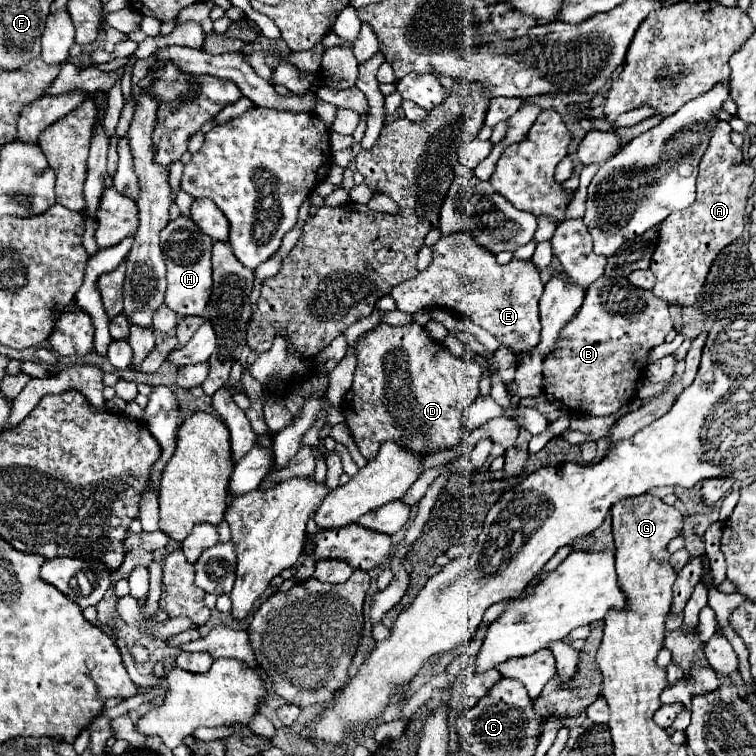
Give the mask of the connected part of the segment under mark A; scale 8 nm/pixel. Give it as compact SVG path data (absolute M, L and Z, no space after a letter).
M726 123L710 139L700 163L696 201L688 209L668 215L660 225L660 241L650 265L656 275L652 293L680 307L696 303L714 257L744 231L744 209L750 185L754 181L754 169L740 163L742 151L730 141L730 131L730 125Z

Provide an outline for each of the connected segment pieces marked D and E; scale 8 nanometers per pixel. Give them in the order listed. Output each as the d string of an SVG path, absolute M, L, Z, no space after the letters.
M380 323L360 337L356 345L356 359L354 383L344 395L342 413L360 453L366 459L374 459L380 445L388 439L396 439L398 445L422 455L432 455L460 443L462 417L478 397L478 381L482 379L482 367L478 363L454 357L442 343L432 341L418 323L406 327Z
M466 231L440 237L432 247L432 253L432 263L418 273L418 277L408 279L390 293L398 311L418 313L434 305L448 307L470 319L474 325L484 327L500 343L510 345L514 353L524 353L536 347L540 339L538 299L544 285L532 261L520 261L514 257L514 265L498 265L496 255L478 247L474 237L466 235Z

